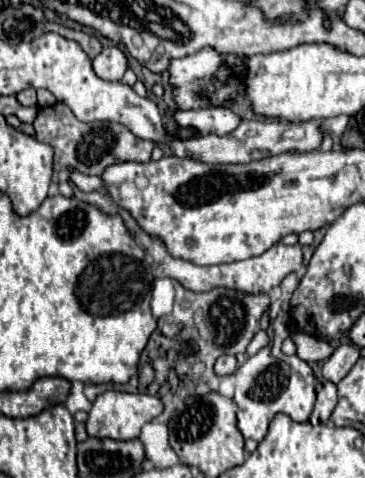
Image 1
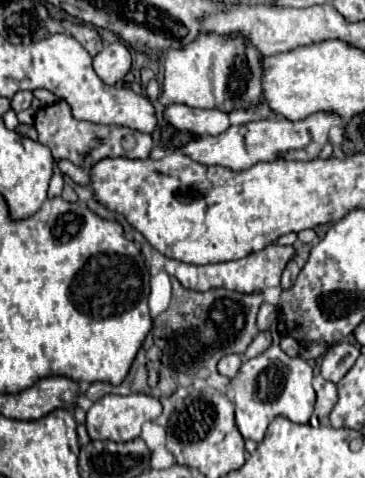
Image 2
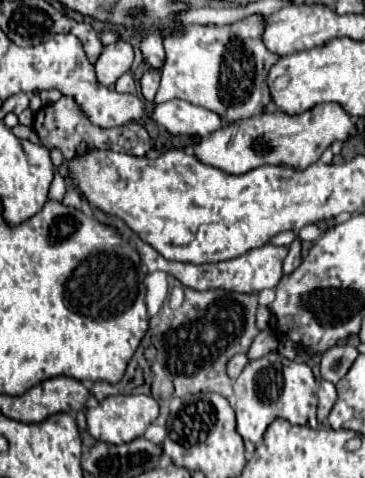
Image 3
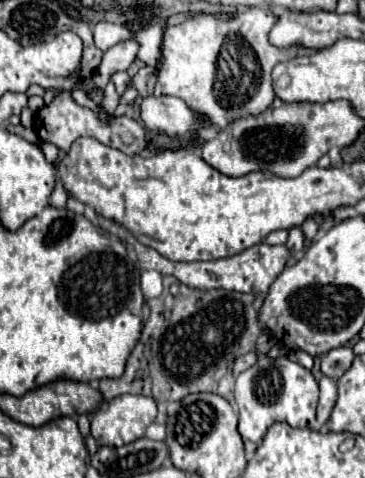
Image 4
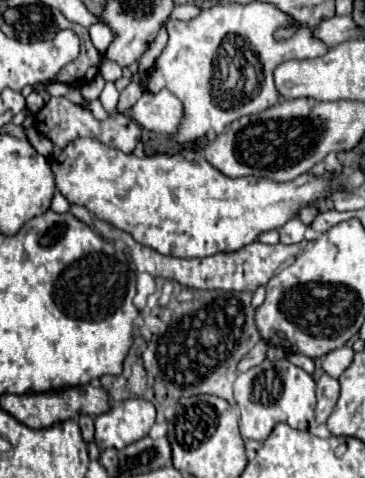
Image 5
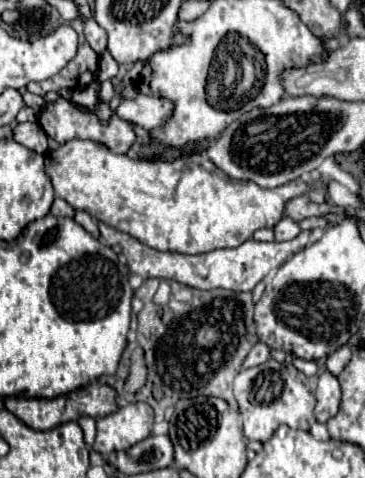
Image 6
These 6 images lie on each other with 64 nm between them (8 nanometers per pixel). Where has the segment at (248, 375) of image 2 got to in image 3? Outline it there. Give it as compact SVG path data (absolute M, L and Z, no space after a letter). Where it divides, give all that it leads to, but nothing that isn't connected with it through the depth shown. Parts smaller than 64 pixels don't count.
M270 352L264 358L252 360L236 378L234 394L238 434L254 444L262 442L266 428L276 418L284 418L290 424L304 426L310 422L310 416L316 414L316 380L310 366L288 360L278 352Z

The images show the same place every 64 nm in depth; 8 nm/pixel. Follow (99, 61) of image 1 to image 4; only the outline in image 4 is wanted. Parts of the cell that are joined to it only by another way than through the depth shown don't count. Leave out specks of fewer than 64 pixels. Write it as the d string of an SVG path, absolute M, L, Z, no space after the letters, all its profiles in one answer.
M124 40L106 50L100 66L94 70L92 84L94 88L104 90L104 86L110 82L110 76L118 70L128 70L128 66L134 62L138 52L138 42L136 40Z

